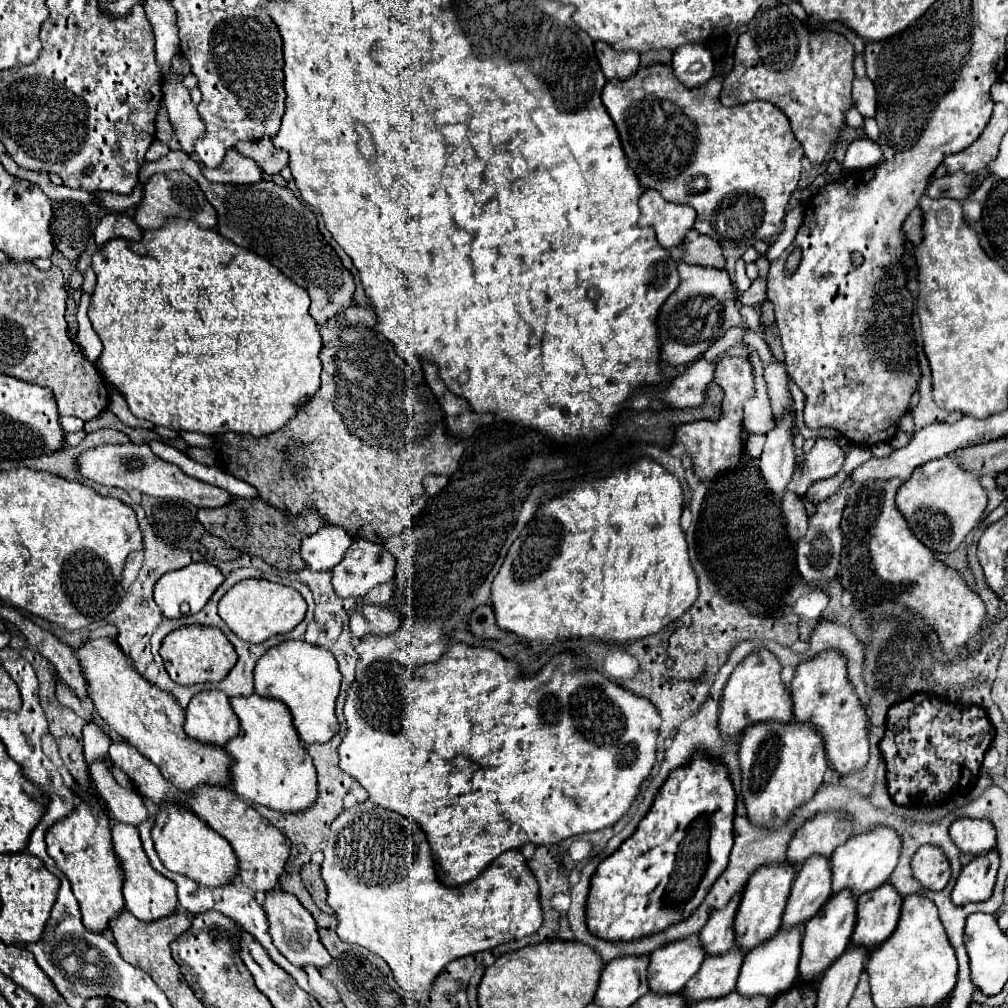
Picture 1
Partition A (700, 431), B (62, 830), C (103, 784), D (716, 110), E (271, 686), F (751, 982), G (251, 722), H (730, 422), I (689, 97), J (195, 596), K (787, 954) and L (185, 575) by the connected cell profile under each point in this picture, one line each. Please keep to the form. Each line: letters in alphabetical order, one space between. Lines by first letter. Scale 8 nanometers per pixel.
A H
B
C
D I
E
F K
G
J L

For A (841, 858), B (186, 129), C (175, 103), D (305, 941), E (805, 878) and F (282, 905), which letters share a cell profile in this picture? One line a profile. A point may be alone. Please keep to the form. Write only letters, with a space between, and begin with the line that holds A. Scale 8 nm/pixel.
A
B C
D F
E

